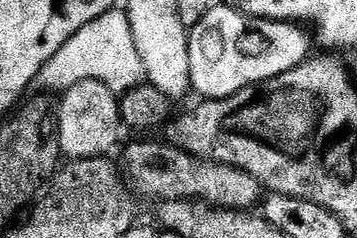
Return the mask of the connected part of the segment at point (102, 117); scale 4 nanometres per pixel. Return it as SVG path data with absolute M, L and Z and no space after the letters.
M82 80L74 84L72 88L63 91L59 99L58 110L58 139L62 145L63 155L67 159L97 158L109 155L110 149L118 142L118 130L123 129L122 120L119 116L118 96L104 87L104 84L96 80Z

